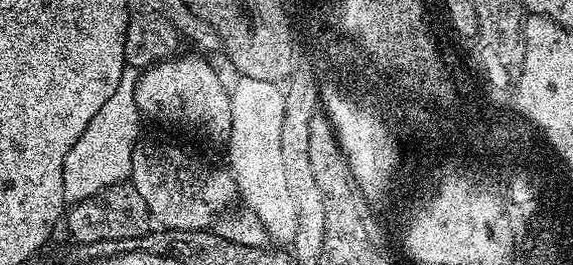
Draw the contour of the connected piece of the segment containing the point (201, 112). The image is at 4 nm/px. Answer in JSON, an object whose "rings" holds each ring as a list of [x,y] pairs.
{"rings":[[[188,53],[185,57],[173,55],[167,61],[143,70],[136,78],[136,102],[145,118],[153,117],[164,125],[177,125],[204,137],[227,138],[232,126],[232,94],[229,86],[224,86],[223,79],[216,74],[215,67],[207,61],[209,58],[196,53]]]}

